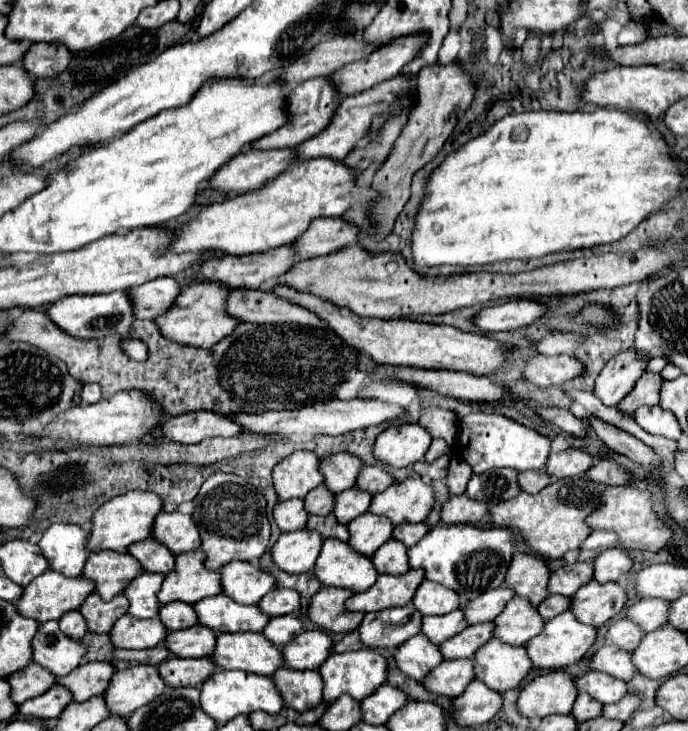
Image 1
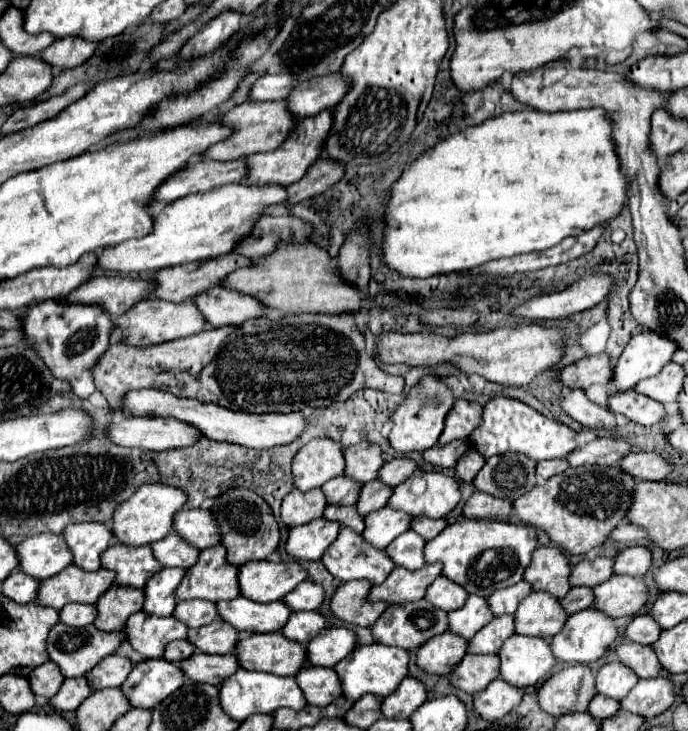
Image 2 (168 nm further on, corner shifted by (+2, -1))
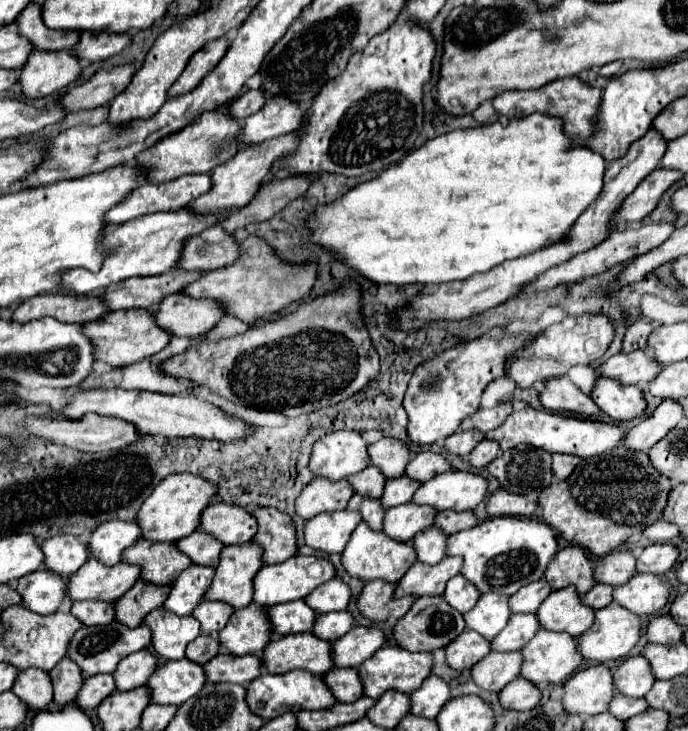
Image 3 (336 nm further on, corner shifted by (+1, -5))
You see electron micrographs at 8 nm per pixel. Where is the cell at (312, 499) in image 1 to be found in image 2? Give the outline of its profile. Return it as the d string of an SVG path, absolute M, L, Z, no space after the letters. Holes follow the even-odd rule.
M340 475L340 477L324 483L322 491L330 505L354 505L356 499L360 497L360 487L362 487L362 483L356 483L354 479Z

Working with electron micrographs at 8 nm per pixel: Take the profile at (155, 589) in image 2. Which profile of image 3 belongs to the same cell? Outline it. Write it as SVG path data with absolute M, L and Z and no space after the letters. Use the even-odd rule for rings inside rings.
M189 565L181 575L171 583L171 593L167 595L163 609L175 615L189 615L203 599L205 589L213 579L213 567Z

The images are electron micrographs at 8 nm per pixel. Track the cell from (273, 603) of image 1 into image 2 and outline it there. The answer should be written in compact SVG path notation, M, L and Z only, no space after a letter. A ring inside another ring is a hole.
M304 581L300 583L300 587L296 587L296 591L290 591L284 597L284 601L294 611L310 611L310 609L318 609L324 603L324 597L326 591L322 585L314 581Z

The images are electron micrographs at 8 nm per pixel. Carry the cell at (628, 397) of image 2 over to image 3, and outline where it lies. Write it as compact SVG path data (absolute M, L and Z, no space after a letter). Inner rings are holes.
M599 377L595 381L595 389L591 397L597 403L597 407L615 421L639 419L647 409L647 401L639 387L621 385L615 379Z

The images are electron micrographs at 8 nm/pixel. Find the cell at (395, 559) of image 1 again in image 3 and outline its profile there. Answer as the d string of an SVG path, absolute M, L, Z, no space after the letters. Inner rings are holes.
M427 527L423 531L419 531L413 539L411 545L415 549L417 561L427 563L427 565L435 565L439 563L445 555L445 539L447 535L443 535L443 531L437 531L437 527Z

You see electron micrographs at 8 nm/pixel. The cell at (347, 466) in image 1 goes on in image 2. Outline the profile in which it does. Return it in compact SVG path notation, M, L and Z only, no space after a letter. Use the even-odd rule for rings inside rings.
M360 441L352 447L346 447L344 457L346 457L344 475L352 477L360 483L374 481L376 471L380 471L380 467L384 465L380 445L370 443L370 441Z

